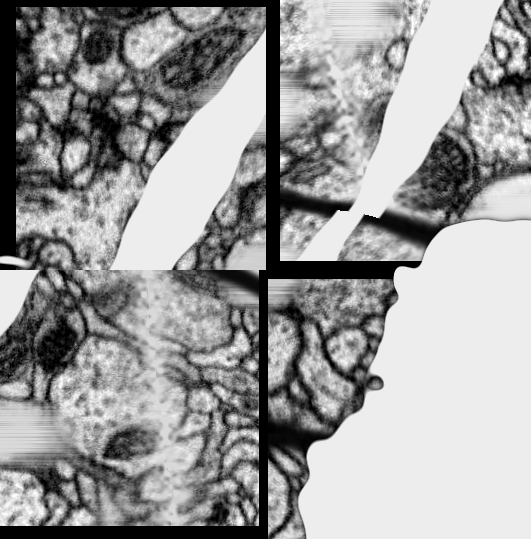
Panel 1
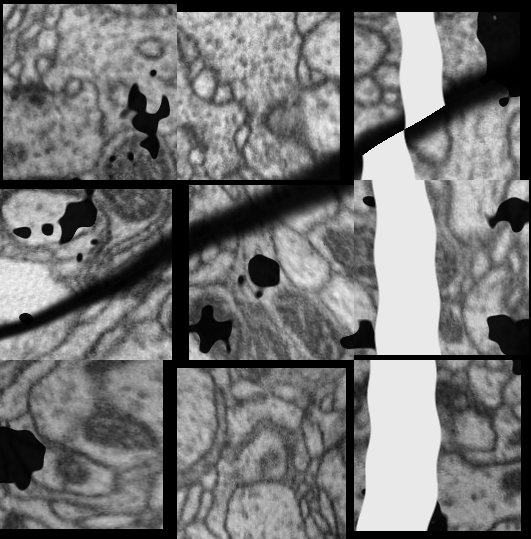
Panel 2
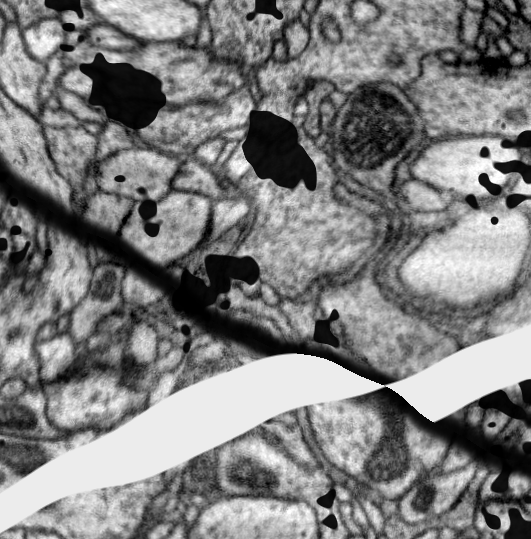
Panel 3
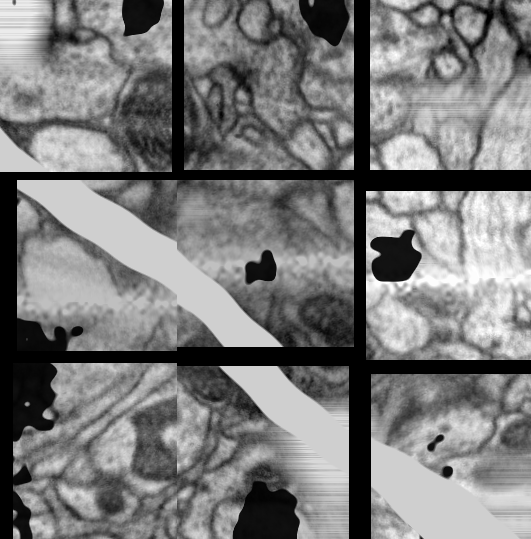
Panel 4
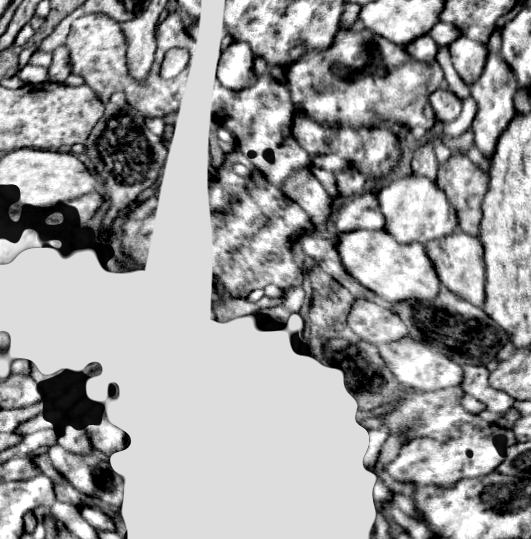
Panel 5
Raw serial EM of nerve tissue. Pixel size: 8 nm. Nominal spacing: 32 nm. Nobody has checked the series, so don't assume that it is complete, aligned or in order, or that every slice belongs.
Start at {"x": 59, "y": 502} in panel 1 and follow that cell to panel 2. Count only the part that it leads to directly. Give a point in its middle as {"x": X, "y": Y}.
{"x": 267, "y": 454}

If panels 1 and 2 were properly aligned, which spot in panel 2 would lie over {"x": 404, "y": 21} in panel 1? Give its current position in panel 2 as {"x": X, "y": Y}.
{"x": 113, "y": 61}

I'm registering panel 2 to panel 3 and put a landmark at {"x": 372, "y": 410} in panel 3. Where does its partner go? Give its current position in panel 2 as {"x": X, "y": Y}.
{"x": 122, "y": 375}

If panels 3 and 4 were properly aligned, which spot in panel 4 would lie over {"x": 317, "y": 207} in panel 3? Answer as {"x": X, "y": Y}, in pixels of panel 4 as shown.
{"x": 197, "y": 206}

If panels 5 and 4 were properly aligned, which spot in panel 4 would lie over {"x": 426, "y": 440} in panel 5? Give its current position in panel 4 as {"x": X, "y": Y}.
{"x": 414, "y": 419}

